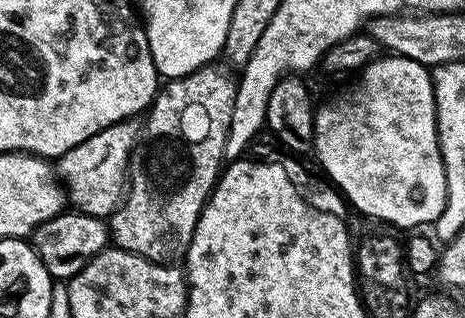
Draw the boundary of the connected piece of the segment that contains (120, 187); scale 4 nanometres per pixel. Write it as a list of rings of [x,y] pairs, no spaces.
[[[125,119],[92,137],[80,141],[76,149],[68,149],[56,160],[56,174],[68,192],[68,199],[85,215],[106,219],[114,214],[122,202],[128,182],[130,154],[138,139],[139,124],[134,119]]]

